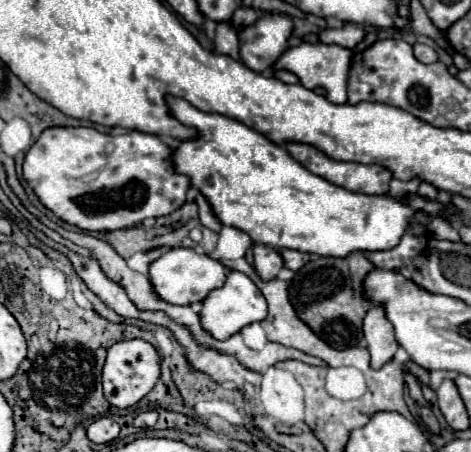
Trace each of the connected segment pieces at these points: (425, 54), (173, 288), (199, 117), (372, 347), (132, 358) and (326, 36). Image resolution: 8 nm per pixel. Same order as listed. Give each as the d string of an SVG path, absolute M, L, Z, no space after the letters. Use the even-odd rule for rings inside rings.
M414 44L414 56L424 64L432 64L432 62L438 60L436 50L432 46L428 46L428 44Z
M172 248L172 250L166 250L158 260L154 260L150 264L150 282L152 282L152 290L156 290L156 294L168 302L168 304L194 304L194 302L202 302L210 290L214 288L220 288L226 280L226 268L202 254L202 252L196 252L192 248Z
M166 98L170 114L182 122L184 126L196 128L198 136L192 140L182 140L172 152L172 164L178 174L190 178L190 184L200 190L212 212L216 214L218 222L224 226L238 228L246 232L254 244L266 244L272 248L290 248L300 250L306 254L320 254L320 256L334 256L344 258L356 250L390 250L394 248L404 232L408 230L410 218L416 210L426 210L430 216L444 212L440 202L428 202L426 198L414 194L408 196L408 202L402 204L392 196L368 196L344 190L340 186L330 184L328 180L308 172L300 166L286 148L270 142L260 132L236 122L232 118L224 118L222 114L206 114L196 110L192 104L184 102L182 98Z
M372 306L364 318L364 338L366 338L366 348L370 352L370 366L374 370L382 368L386 362L392 360L394 352L398 350L398 342L394 338L394 328L384 316L382 306Z
M140 338L116 342L107 351L104 368L102 368L102 386L105 398L110 405L128 408L146 396L160 378L160 356L156 348Z
M344 24L342 28L326 28L318 34L318 40L324 44L338 44L348 50L356 48L366 38L366 30L358 24Z

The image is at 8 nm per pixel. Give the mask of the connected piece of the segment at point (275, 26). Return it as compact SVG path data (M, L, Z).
M262 14L258 22L238 32L240 60L250 70L268 74L276 58L286 50L288 36L292 32L292 20L286 14Z

